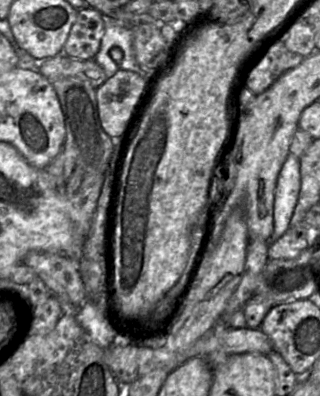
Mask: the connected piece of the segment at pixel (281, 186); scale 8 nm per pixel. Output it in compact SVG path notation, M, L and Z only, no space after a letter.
M289 153L277 178L274 198L274 229L268 240L270 244L278 240L290 227L290 220L295 210L301 187L300 161L295 155Z

